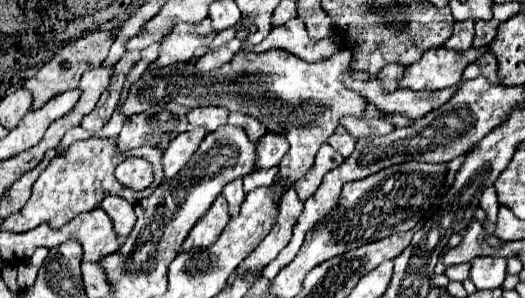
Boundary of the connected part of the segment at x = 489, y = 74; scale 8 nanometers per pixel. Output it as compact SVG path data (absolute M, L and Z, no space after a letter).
M486 51L486 53L480 57L480 61L472 63L472 65L464 71L464 79L474 79L474 77L478 77L478 75L486 77L490 83L496 83L496 85L500 83L500 79L498 79L498 59L494 57L494 53Z

